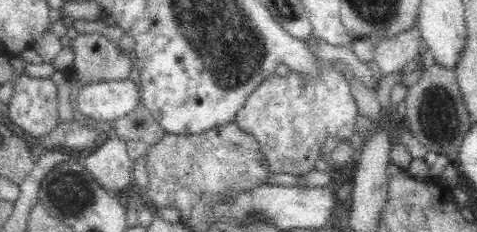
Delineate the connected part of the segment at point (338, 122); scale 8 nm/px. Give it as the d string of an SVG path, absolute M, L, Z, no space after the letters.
M325 62L324 66L326 66L326 77L322 77L322 81L310 81L307 80L307 77L302 77L294 73L289 73L285 77L275 75L270 76L268 79L265 79L256 90L246 97L244 105L236 111L235 120L238 122L238 125L248 133L253 133L254 137L258 138L258 141L261 142L263 152L267 156L270 167L273 169L274 173L289 173L298 177L308 176L315 170L314 162L319 158L320 149L324 147L324 143L326 143L328 137L336 137L336 139L340 139L340 141L349 141L350 137L354 134L354 124L357 111L356 104L354 103L354 100L352 100L352 94L350 94L349 86L340 73L337 73L336 70L332 70L332 68L328 68L327 65L325 65Z

